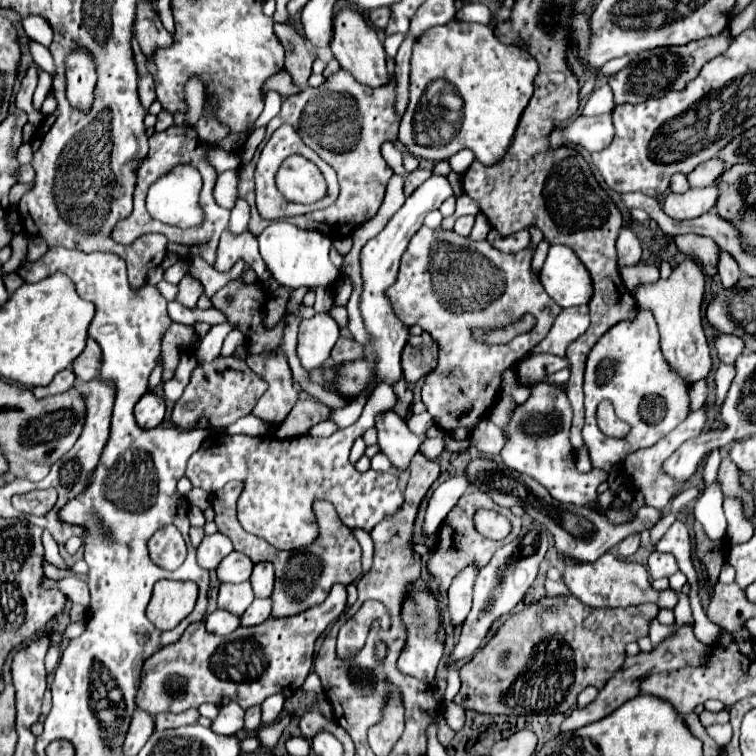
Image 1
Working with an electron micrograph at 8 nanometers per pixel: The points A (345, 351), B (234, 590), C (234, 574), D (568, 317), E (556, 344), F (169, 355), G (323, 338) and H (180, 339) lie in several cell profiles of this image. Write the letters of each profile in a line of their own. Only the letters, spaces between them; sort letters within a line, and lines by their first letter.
A
B
C
D E
F H
G

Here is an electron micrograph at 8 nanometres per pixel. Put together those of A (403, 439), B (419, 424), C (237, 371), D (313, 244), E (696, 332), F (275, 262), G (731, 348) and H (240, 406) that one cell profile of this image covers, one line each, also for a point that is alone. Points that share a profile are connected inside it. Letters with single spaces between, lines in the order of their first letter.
A
B
C H
D F
E
G

